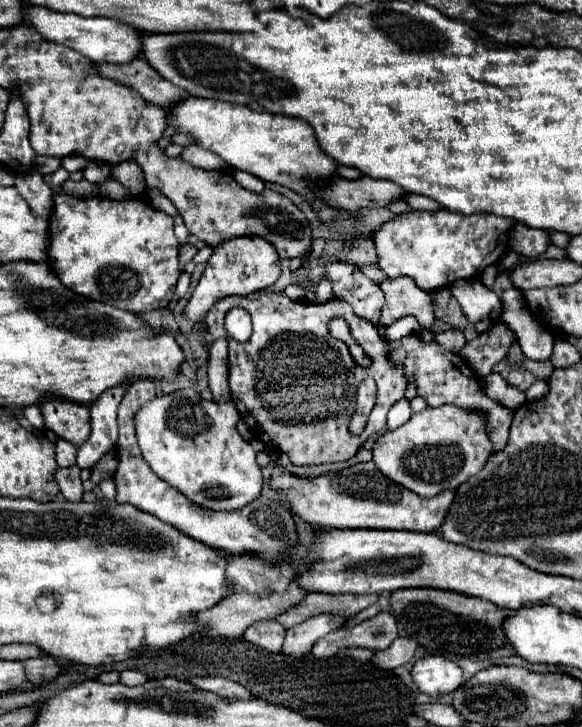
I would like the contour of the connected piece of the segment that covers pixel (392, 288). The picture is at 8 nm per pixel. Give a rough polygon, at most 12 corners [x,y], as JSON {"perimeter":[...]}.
{"perimeter":[[413,279],[379,281],[385,293],[381,323],[413,315],[433,331],[431,295]]}

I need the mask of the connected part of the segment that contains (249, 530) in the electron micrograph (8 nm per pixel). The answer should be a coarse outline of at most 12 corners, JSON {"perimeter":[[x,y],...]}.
{"perimeter":[[133,381],[119,405],[115,501],[177,531],[265,561],[299,543],[279,499],[205,511],[153,475],[133,415],[157,391]]}

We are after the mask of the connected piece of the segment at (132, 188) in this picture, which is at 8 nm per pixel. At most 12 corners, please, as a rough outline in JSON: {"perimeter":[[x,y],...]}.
{"perimeter":[[123,161],[113,169],[131,195],[147,189],[145,175],[135,161]]}

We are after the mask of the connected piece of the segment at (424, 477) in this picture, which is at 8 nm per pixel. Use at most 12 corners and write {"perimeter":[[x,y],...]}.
{"perimeter":[[479,413],[411,415],[373,445],[385,477],[421,497],[457,489],[493,445]]}

